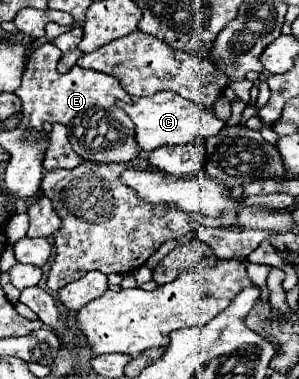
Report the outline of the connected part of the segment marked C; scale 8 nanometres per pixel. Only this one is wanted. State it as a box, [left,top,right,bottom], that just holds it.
[120,91,224,153]

